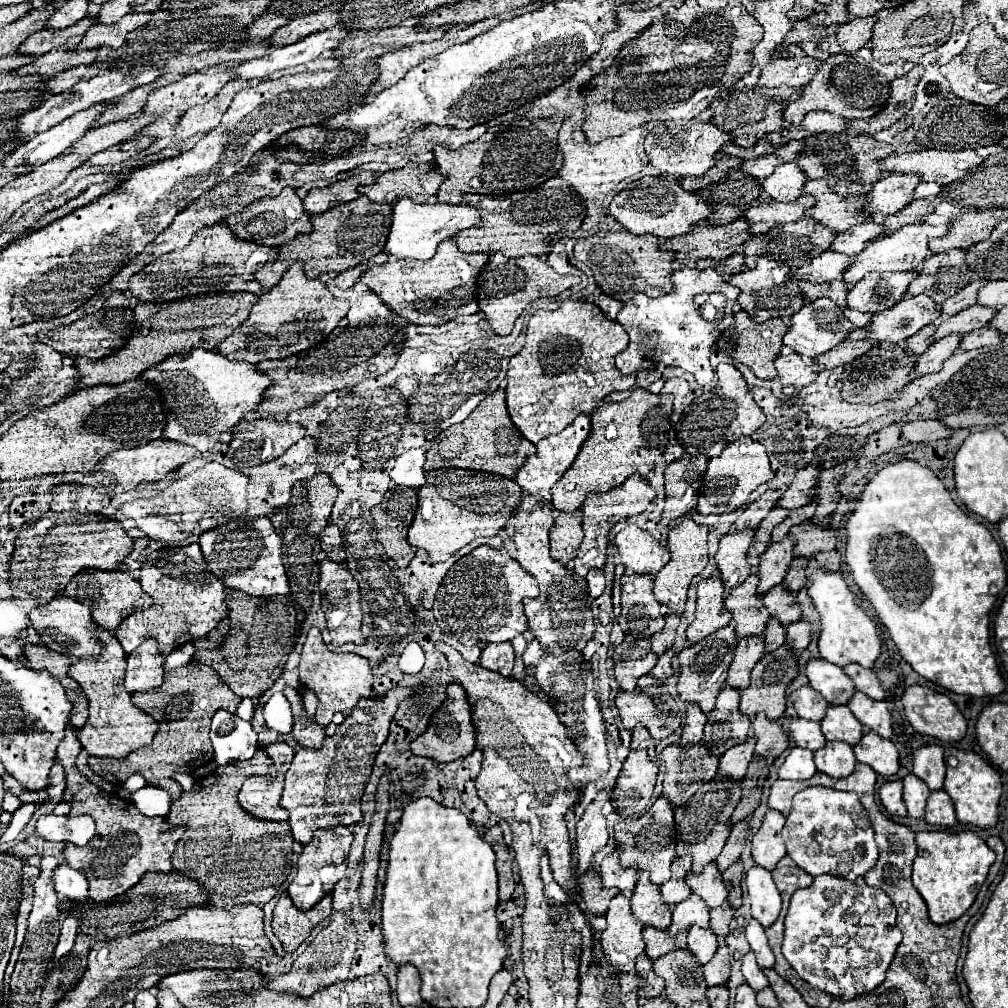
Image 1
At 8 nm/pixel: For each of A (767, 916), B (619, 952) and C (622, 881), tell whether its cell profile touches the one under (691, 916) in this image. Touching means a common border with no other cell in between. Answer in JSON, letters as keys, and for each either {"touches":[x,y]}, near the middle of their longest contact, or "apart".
{"A":"apart","B":"apart","C":"apart"}

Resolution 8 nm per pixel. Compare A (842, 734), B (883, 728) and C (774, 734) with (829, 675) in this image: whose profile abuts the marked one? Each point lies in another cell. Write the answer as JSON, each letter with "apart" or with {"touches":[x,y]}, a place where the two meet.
{"A":{"touches":[838,704]},"B":{"touches":[851,697]},"C":"apart"}

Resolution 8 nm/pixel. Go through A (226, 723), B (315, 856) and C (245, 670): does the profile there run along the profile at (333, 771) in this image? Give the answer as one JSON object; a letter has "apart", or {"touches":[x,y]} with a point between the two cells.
{"A":"apart","B":{"touches":[325,828]},"C":"apart"}

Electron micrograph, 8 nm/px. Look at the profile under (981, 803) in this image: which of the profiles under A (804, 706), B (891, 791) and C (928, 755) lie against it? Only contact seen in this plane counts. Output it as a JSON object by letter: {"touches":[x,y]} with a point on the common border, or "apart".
{"A":"apart","B":"apart","C":{"touches":[945,768]}}

